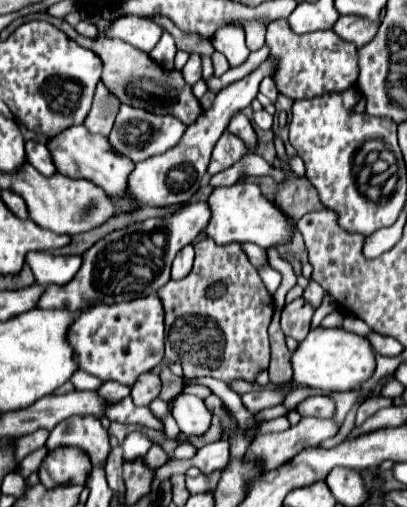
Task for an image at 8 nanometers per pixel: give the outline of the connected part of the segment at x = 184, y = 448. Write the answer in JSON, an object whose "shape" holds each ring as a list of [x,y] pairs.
{"shape":[[[188,441],[176,443],[176,449],[174,449],[176,459],[190,459],[194,453],[196,453],[196,447],[192,443],[188,443]]]}

